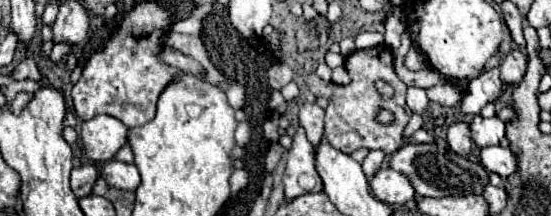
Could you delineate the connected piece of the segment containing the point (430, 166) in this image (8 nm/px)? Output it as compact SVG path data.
M403 144L395 154L391 154L389 166L397 172L403 172L411 178L417 196L465 196L465 194L481 194L489 184L489 172L469 158L463 158L449 148L439 150L437 144Z

